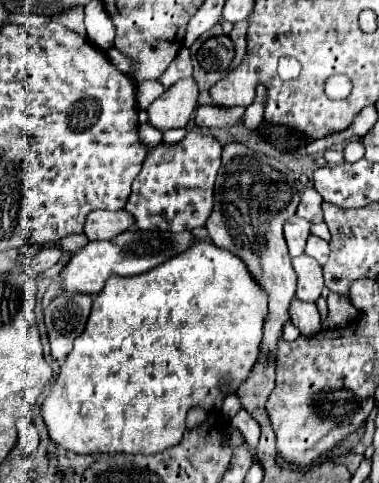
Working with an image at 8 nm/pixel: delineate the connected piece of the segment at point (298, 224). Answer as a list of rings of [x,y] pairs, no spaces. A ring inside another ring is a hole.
[[[293,216],[291,220],[287,220],[285,240],[287,240],[287,246],[289,246],[289,256],[291,258],[303,254],[305,242],[307,242],[307,236],[309,236],[309,226],[311,226],[311,222],[307,222],[299,216]]]

